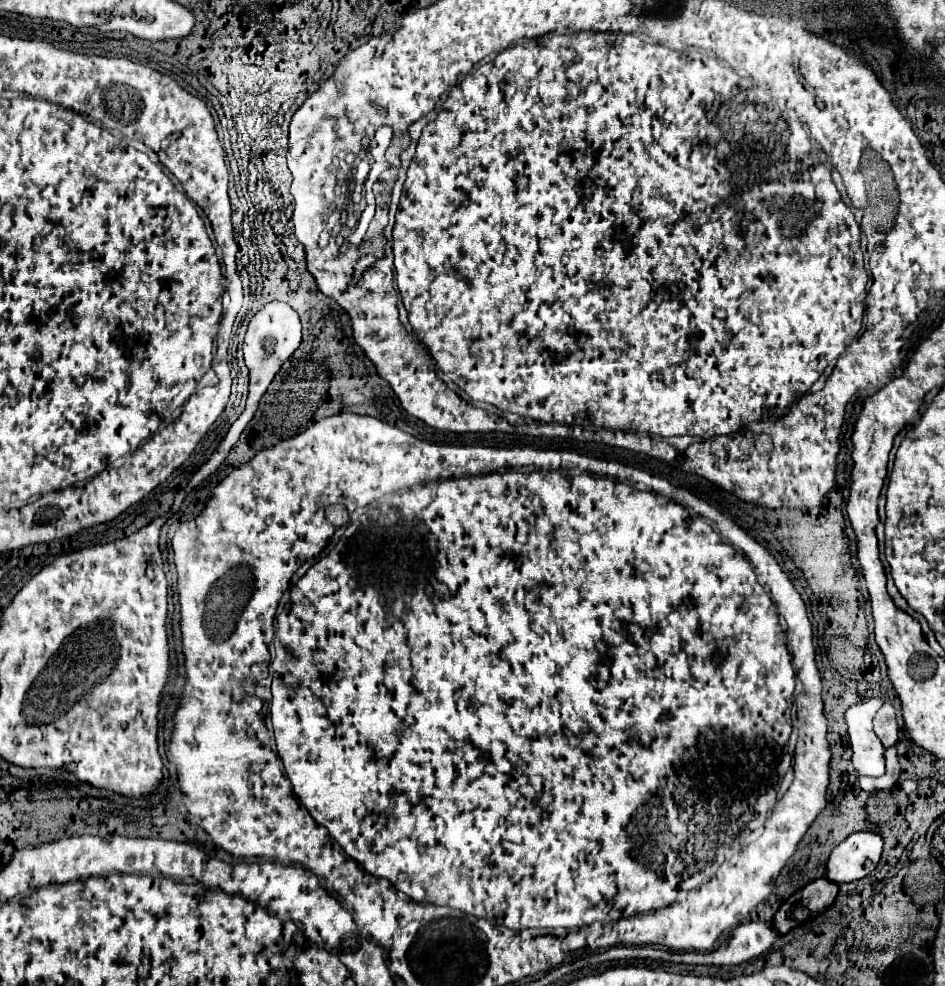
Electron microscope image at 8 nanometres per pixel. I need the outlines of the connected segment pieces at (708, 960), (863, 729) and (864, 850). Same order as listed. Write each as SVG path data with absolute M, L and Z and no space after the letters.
M749 921L749 923L739 925L733 931L733 937L727 941L727 947L719 947L709 953L685 953L685 963L739 965L767 951L777 937L779 937L779 931L771 923Z
M872 697L851 706L845 713L851 749L853 749L851 761L859 775L881 777L885 773L881 741L873 731L873 717L884 703L885 698Z
M853 833L839 843L827 863L827 877L835 883L851 883L869 875L881 857L883 839L877 833Z

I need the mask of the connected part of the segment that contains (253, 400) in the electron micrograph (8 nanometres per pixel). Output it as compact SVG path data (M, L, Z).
M271 301L267 303L249 323L247 327L247 333L245 333L245 343L243 343L243 353L245 353L245 365L249 369L249 395L247 395L247 405L245 405L245 411L239 415L239 419L229 427L225 439L219 443L217 451L213 453L213 457L205 463L205 466L201 466L199 471L193 475L191 481L187 486L177 495L175 495L174 503L172 505L172 512L178 512L186 495L199 486L204 479L207 479L211 473L215 473L220 467L221 463L225 461L225 457L229 455L231 447L237 443L241 431L247 427L247 423L253 419L253 413L257 411L257 405L259 405L259 399L263 397L263 393L267 391L269 383L273 381L275 373L281 369L281 365L295 353L295 349L299 347L301 343L301 321L299 321L299 315L287 305L287 303L279 303L279 301Z

